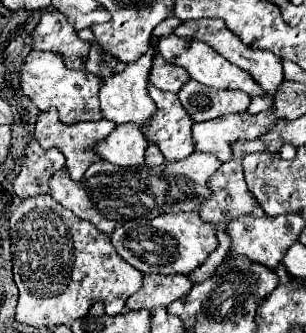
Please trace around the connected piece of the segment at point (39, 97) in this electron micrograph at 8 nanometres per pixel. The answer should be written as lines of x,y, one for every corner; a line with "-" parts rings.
32,51
24,59
20,79
22,79
24,93
38,105
38,109
40,111
56,109
60,113
60,121
66,123
66,125
102,119
100,101
98,101
98,89
102,85
102,75
96,75
96,73
90,73
90,71
68,69
64,65
62,57
58,57
58,53

